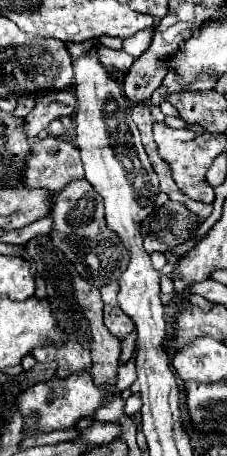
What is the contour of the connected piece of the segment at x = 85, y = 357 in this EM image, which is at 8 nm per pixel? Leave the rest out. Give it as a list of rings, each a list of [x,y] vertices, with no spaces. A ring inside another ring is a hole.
[[[67,341],[65,347],[39,347],[33,349],[31,355],[43,363],[43,361],[59,361],[57,363],[57,377],[69,377],[75,373],[85,373],[91,369],[91,355],[79,341]]]

